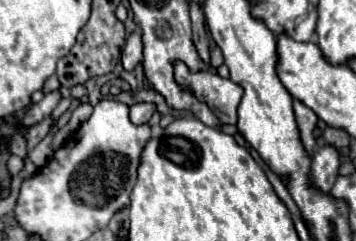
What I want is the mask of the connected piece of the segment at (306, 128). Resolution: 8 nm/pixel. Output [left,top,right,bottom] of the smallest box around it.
[294,100,318,154]

